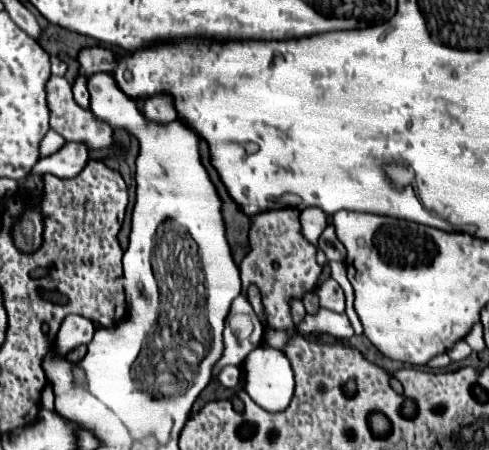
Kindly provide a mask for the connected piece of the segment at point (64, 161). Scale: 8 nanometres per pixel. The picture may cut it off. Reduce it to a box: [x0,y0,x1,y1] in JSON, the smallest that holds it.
[31,142,89,178]

